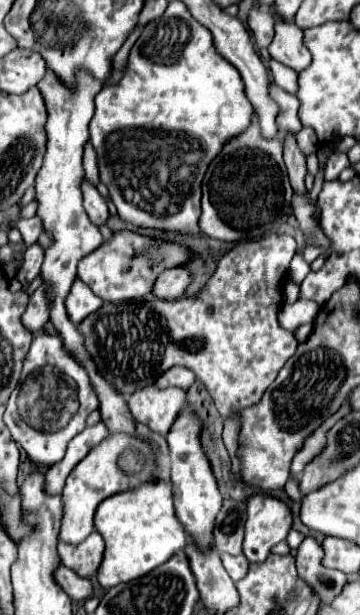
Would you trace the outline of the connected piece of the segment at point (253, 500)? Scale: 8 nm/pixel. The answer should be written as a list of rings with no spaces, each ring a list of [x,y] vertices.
[[[251,496],[247,506],[243,554],[249,562],[263,562],[271,548],[287,538],[291,530],[289,508],[271,496]]]

